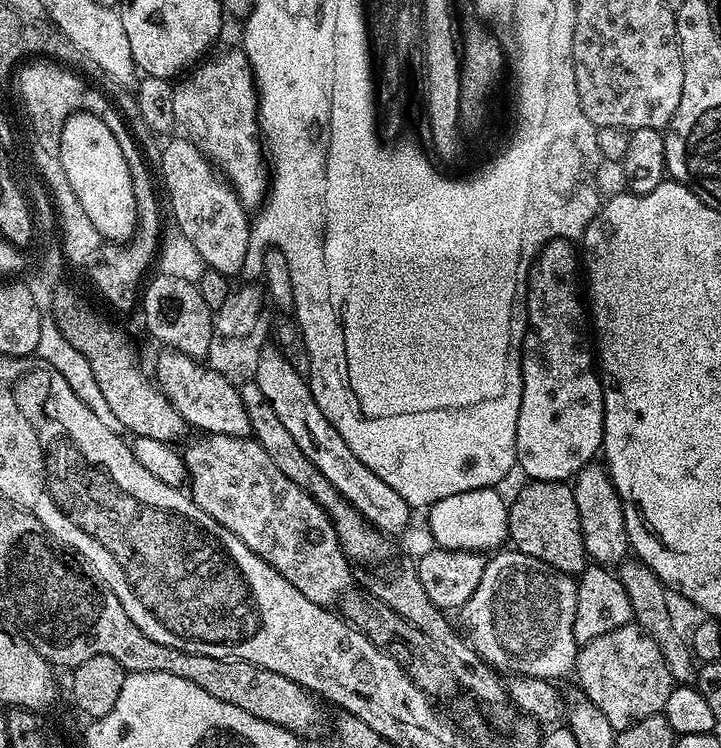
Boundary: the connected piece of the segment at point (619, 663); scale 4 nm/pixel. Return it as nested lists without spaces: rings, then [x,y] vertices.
[[[634,622],[619,627],[618,630],[602,634],[601,637],[594,638],[593,642],[581,645],[576,656],[575,676],[577,687],[580,687],[586,696],[594,702],[598,710],[606,715],[612,728],[616,731],[626,729],[627,726],[632,726],[643,718],[659,715],[674,687],[672,675],[669,672],[669,667],[666,666],[658,644],[648,636],[640,625]]]

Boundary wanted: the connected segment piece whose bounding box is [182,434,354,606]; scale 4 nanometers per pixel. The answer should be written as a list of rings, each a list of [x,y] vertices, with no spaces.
[[[204,434],[199,438],[201,440],[194,441],[182,452],[193,502],[206,510],[206,514],[210,514],[214,522],[226,526],[230,534],[250,546],[250,550],[254,550],[258,558],[274,566],[274,570],[278,570],[278,574],[282,574],[286,582],[302,590],[302,594],[306,594],[310,602],[325,606],[335,605],[335,600],[337,603],[353,587],[354,569],[338,542],[338,534],[326,510],[322,510],[322,506],[318,506],[318,502],[310,498],[306,490],[302,490],[302,486],[294,486],[294,482],[290,482],[290,478],[286,478],[286,474],[282,474],[282,470],[278,470],[274,462],[270,462],[266,450],[262,450],[256,440],[248,436],[222,434]]]

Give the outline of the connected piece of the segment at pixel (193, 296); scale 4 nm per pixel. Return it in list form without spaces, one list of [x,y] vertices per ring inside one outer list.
[[[156,274],[151,280],[152,277],[142,288],[144,324],[149,334],[164,344],[160,346],[165,349],[181,352],[191,360],[203,361],[214,339],[214,312],[203,301],[199,287],[182,278],[163,274]]]

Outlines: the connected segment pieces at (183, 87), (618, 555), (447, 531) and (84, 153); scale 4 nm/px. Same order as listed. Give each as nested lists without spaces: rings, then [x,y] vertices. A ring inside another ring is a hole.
[[[242,50],[224,52],[207,60],[193,67],[179,81],[181,84],[175,85],[174,118],[181,129],[184,127],[183,135],[201,148],[215,164],[217,172],[231,184],[245,209],[259,209],[270,187],[270,168],[262,147],[258,93],[252,67]]]
[[[603,463],[584,467],[571,485],[574,502],[578,502],[578,518],[582,526],[584,555],[596,566],[619,566],[629,559],[630,545],[624,532],[624,511],[618,494],[612,489],[612,479]],[[613,564],[613,565],[612,565]]]
[[[479,488],[462,494],[450,494],[450,498],[434,502],[426,512],[428,532],[433,540],[431,543],[446,550],[481,554],[499,549],[503,545],[500,543],[508,540],[508,504],[498,493],[496,488]]]
[[[75,112],[62,126],[61,134],[63,169],[71,181],[71,189],[86,210],[86,218],[94,222],[100,234],[114,244],[124,244],[136,236],[136,187],[130,166],[114,134],[89,112]]]

